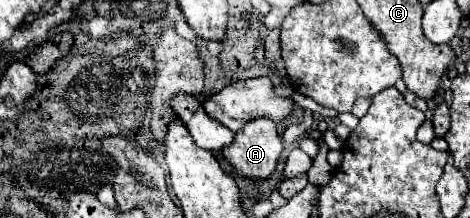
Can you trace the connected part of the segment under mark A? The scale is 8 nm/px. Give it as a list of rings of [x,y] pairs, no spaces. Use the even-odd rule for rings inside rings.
[[[268,116],[246,122],[244,128],[236,132],[232,144],[222,148],[222,154],[236,172],[252,180],[268,178],[276,170],[276,162],[282,154],[276,122]]]

